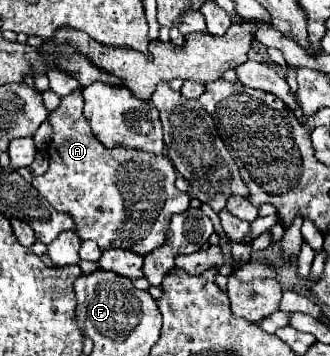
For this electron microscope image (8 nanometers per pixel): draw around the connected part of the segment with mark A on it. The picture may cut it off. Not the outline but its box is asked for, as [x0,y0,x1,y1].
[33,89,191,257]

